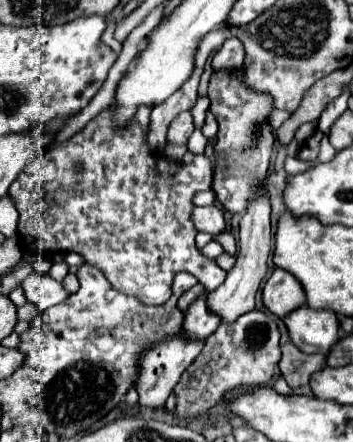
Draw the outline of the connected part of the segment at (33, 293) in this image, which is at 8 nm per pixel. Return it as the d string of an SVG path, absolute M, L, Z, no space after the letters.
M31 272L21 288L25 290L25 296L29 302L35 302L37 308L41 310L47 310L55 304L61 304L69 298L69 292L65 290L65 286L57 280L53 280L49 274L37 274L37 272Z

